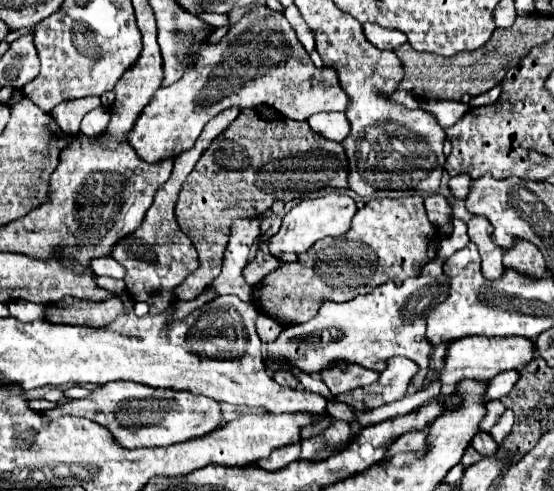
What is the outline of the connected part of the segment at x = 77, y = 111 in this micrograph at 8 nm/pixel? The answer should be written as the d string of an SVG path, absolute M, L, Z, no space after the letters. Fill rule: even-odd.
M88 96L88 98L80 98L80 100L70 100L70 102L62 102L60 106L56 106L52 110L52 118L60 124L60 128L66 134L78 134L80 132L80 120L94 108L100 106L100 98L98 96Z

